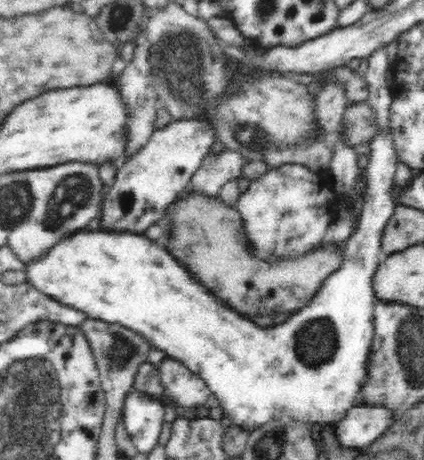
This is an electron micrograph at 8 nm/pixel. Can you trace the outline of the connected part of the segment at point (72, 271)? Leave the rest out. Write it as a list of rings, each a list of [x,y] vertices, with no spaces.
[[[379,49],[375,51],[368,59],[367,71],[363,75],[368,83],[368,99],[365,101],[369,110],[375,116],[375,126],[377,126],[377,135],[367,144],[369,144],[369,156],[366,158],[367,166],[367,183],[366,192],[363,193],[364,201],[359,216],[359,225],[353,233],[353,237],[347,239],[341,255],[343,255],[343,263],[337,268],[337,271],[333,275],[329,275],[327,279],[321,284],[319,291],[315,294],[315,297],[300,310],[287,319],[287,321],[279,324],[275,324],[273,327],[263,328],[257,327],[257,324],[251,323],[249,319],[241,317],[236,311],[228,309],[224,303],[218,301],[216,297],[213,297],[210,293],[207,293],[206,289],[197,283],[183,264],[179,263],[176,257],[169,253],[162,244],[155,243],[151,239],[147,239],[143,234],[129,233],[127,231],[76,231],[71,235],[63,235],[59,239],[59,243],[55,243],[49,251],[44,254],[38,255],[36,258],[29,260],[23,267],[25,273],[26,283],[31,287],[34,287],[43,295],[47,295],[54,301],[59,302],[62,305],[70,307],[75,311],[80,311],[81,314],[85,314],[86,319],[99,319],[102,322],[119,324],[125,326],[143,337],[147,338],[151,344],[154,345],[155,349],[163,350],[167,352],[168,357],[184,362],[184,364],[196,375],[199,375],[206,384],[209,386],[211,393],[215,394],[219,398],[219,405],[224,411],[224,416],[231,419],[233,425],[241,426],[247,431],[258,428],[261,424],[264,424],[267,420],[275,418],[289,417],[293,420],[307,420],[309,424],[325,425],[331,424],[331,427],[344,416],[345,410],[355,405],[355,399],[359,396],[358,391],[362,385],[367,383],[366,363],[368,362],[368,355],[370,353],[369,348],[372,343],[372,337],[374,332],[374,305],[378,299],[374,297],[374,291],[372,288],[372,277],[374,271],[377,269],[379,261],[382,261],[386,256],[382,253],[381,233],[383,233],[383,227],[387,225],[389,218],[393,215],[395,208],[398,206],[398,191],[394,184],[394,178],[398,171],[398,155],[395,149],[394,143],[394,132],[391,126],[390,108],[392,105],[393,97],[389,92],[389,83],[387,83],[387,69],[389,68],[389,62],[387,59],[387,50]]]

